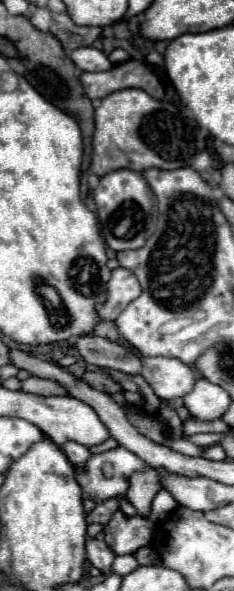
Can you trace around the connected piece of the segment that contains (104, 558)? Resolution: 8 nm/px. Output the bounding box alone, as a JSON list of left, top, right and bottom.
[86,537,116,575]

